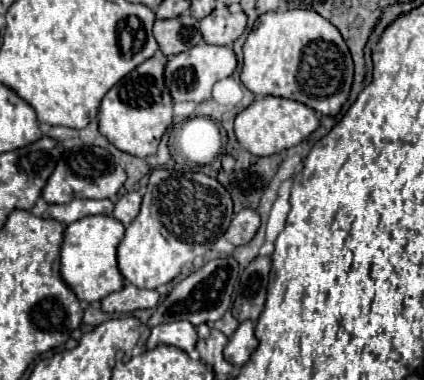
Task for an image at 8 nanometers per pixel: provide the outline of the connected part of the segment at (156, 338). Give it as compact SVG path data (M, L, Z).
M179 320L171 324L159 324L151 330L147 340L147 350L153 350L159 344L173 344L185 352L191 352L197 344L197 330L191 322Z

